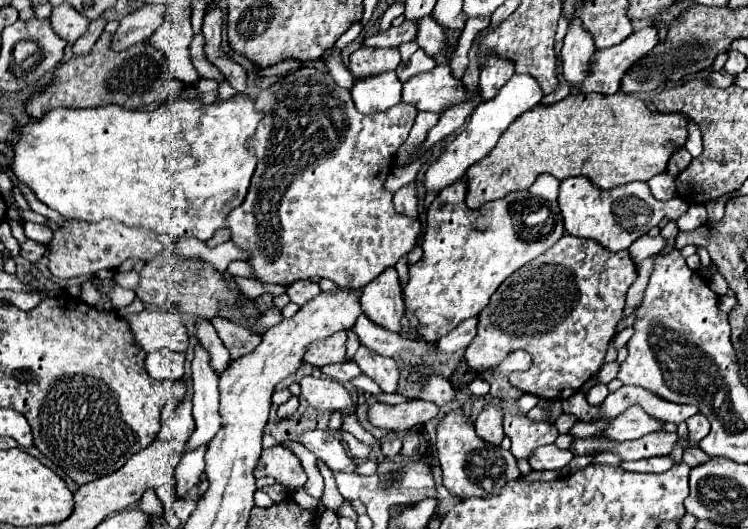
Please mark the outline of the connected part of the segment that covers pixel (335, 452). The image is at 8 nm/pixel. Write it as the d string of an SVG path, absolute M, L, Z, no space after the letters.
M328 430L304 432L302 436L298 436L298 442L306 446L312 454L316 454L316 458L324 460L334 472L354 472L356 470L356 464L346 454L340 440Z

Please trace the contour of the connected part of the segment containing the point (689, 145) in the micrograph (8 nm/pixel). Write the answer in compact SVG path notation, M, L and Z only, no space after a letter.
M694 122L688 124L688 140L686 140L686 150L696 158L702 154L702 136L700 130L696 128Z

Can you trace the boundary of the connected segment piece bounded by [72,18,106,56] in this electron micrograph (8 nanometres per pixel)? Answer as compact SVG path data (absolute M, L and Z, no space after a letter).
M102 18L90 22L88 30L86 30L86 32L76 40L76 44L72 46L74 56L86 56L86 54L92 50L92 46L96 44L96 40L100 38L100 34L102 34L102 30L104 30L104 24L106 24L106 20L102 20Z

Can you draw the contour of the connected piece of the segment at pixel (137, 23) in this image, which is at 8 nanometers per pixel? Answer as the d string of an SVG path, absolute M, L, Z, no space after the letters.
M142 6L134 10L132 14L120 20L118 30L112 34L110 48L120 52L138 42L146 42L160 28L160 24L164 22L164 16L166 16L166 8Z

